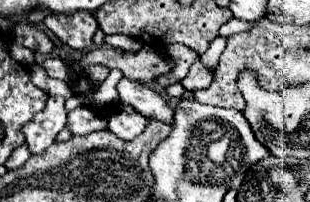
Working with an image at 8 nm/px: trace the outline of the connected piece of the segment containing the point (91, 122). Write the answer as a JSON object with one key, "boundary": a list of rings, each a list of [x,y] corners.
{"boundary":[[[78,107],[68,113],[66,127],[70,129],[72,135],[86,135],[106,129],[108,119],[102,119],[102,115],[98,115],[98,111],[90,111],[90,107]]]}

